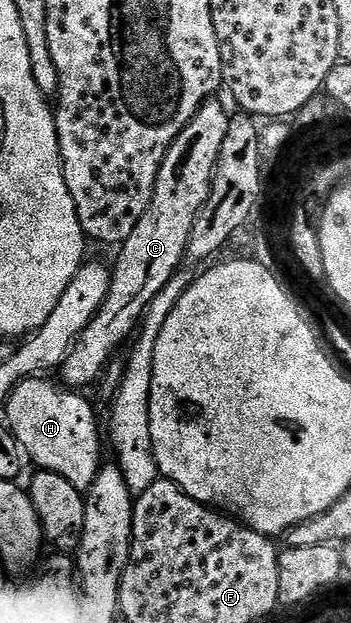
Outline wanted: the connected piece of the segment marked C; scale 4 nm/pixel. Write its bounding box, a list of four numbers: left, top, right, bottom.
[62,102,229,385]

